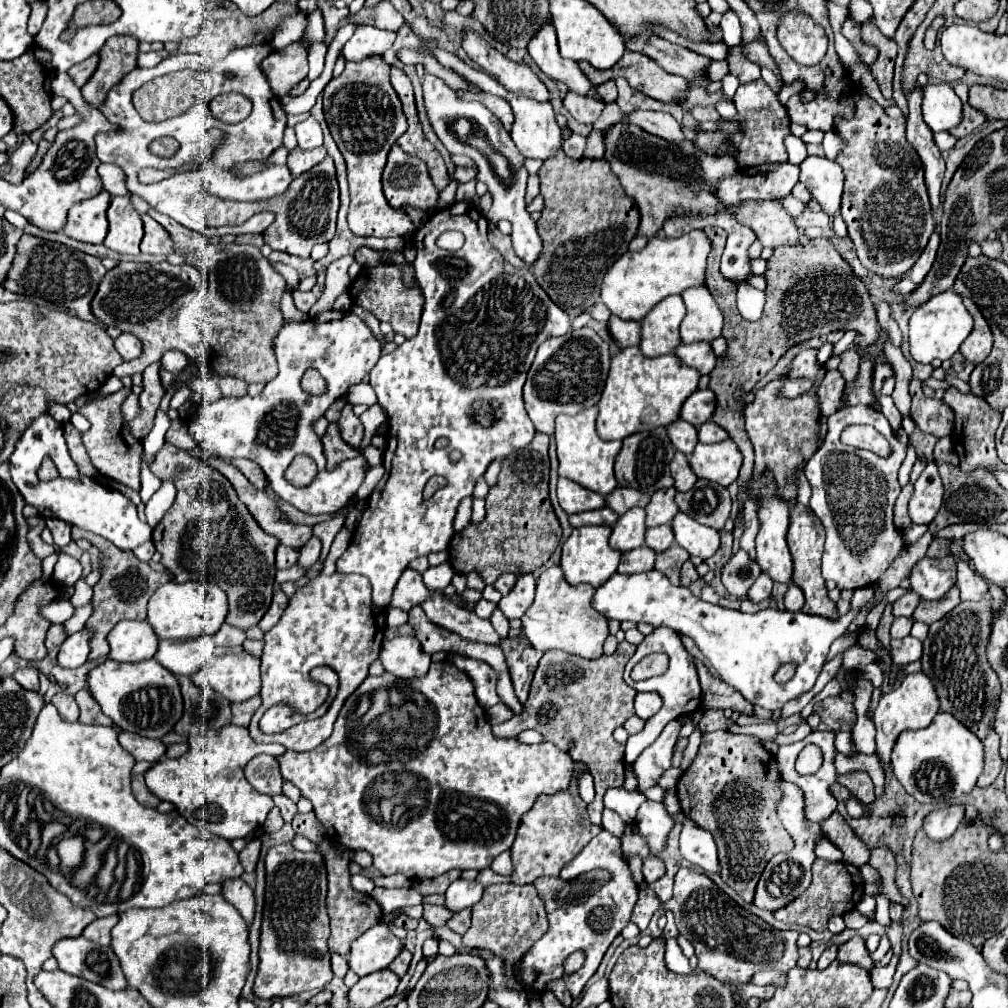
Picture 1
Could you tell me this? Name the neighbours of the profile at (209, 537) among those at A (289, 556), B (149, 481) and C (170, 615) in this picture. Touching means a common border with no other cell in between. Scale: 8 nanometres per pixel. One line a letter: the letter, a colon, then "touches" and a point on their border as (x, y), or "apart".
A: touches (274, 557)
B: touches (153, 472)
C: touches (209, 583)

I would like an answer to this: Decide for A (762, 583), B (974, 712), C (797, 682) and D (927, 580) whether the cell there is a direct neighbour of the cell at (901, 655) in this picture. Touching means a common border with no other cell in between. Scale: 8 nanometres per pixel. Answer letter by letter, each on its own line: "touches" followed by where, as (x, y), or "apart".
A: apart
B: touches (922, 650)
C: apart
D: apart

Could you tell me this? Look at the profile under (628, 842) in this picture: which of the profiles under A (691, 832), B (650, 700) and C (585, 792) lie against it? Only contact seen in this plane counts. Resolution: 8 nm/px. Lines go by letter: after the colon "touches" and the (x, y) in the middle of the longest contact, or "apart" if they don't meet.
A: apart
B: apart
C: apart

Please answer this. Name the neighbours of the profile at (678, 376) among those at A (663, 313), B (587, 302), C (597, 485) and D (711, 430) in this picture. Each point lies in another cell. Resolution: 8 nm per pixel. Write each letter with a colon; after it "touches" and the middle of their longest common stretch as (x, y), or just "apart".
A: touches (655, 356)
B: apart
C: touches (597, 432)
D: apart

